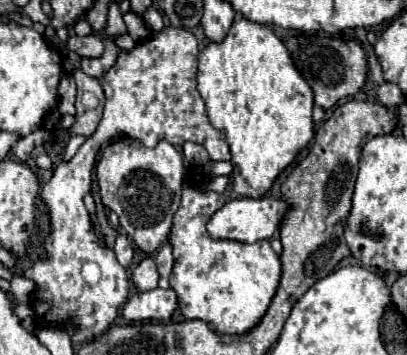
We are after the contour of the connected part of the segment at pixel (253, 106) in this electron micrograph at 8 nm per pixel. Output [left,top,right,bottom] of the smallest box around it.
[198,18,314,198]

